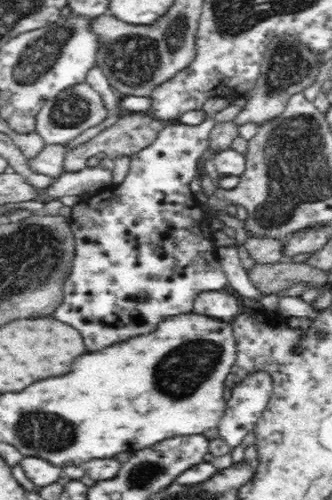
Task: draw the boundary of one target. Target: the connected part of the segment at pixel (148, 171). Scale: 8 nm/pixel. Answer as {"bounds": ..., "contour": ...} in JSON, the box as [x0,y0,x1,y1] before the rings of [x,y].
{"bounds":[56,113,230,352],"contour":[[[215,113],[206,115],[202,123],[195,126],[183,125],[181,122],[176,124],[166,123],[156,137],[156,140],[150,146],[147,146],[145,150],[132,156],[130,170],[120,184],[101,190],[97,194],[92,194],[84,202],[71,206],[72,212],[70,212],[70,218],[68,220],[71,232],[75,238],[74,264],[72,266],[72,274],[68,276],[63,289],[65,292],[64,304],[58,308],[56,318],[62,320],[62,322],[66,322],[66,324],[70,324],[70,326],[74,326],[76,330],[80,330],[84,334],[84,340],[86,340],[88,350],[100,352],[100,350],[104,350],[108,346],[116,346],[116,344],[122,344],[126,340],[152,334],[163,322],[174,317],[179,317],[182,314],[192,313],[195,301],[202,294],[221,292],[230,288],[228,277],[217,255],[217,247],[214,243],[215,231],[211,228],[212,216],[204,211],[203,203],[198,201],[195,193],[190,190],[190,183],[194,178],[198,177],[198,160],[200,160],[200,157],[205,151],[209,150],[210,134],[216,122],[218,120],[216,120]]]}

